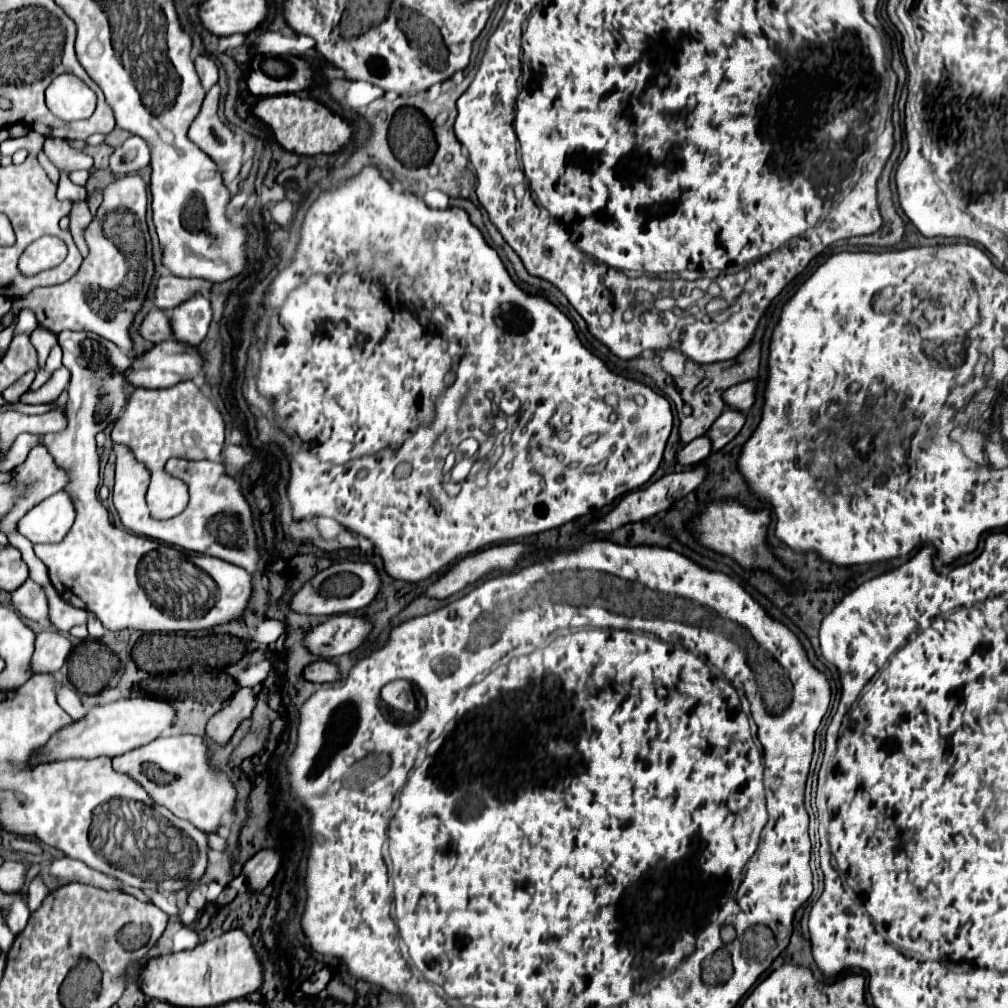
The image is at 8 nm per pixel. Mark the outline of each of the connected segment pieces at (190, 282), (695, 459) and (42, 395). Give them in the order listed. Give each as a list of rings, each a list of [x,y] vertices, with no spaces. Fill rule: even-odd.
[[[165,275],[157,283],[155,305],[161,309],[175,309],[187,299],[211,289],[213,289],[213,283],[205,279],[181,279],[175,275]]]
[[[707,435],[697,437],[695,441],[691,441],[689,445],[685,445],[685,449],[681,449],[677,453],[679,463],[683,465],[699,465],[701,461],[705,461],[711,455],[711,439]]]
[[[65,367],[57,369],[55,375],[37,391],[27,391],[21,395],[17,403],[27,403],[27,405],[37,405],[37,403],[49,403],[59,397],[59,393],[69,385],[69,371]]]

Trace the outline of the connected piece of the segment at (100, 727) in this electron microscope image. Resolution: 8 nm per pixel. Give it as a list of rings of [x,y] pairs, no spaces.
[[[137,695],[129,699],[119,699],[107,705],[97,705],[93,707],[85,719],[73,721],[73,725],[61,729],[61,733],[53,735],[49,741],[43,757],[35,759],[35,763],[43,759],[71,759],[71,757],[83,757],[83,759],[93,759],[99,755],[115,757],[123,755],[127,751],[133,751],[137,747],[143,747],[151,743],[153,739],[161,737],[165,731],[171,729],[173,721],[177,717],[177,711],[173,705],[165,699],[157,699],[153,695]]]

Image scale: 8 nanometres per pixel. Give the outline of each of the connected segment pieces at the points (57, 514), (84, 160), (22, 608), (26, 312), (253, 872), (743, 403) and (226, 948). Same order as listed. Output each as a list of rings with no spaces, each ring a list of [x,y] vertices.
[[[69,493],[51,495],[41,505],[35,505],[19,523],[17,533],[25,535],[31,543],[57,543],[61,541],[75,521],[75,505]]]
[[[48,137],[43,147],[45,154],[59,169],[75,171],[75,169],[89,169],[93,165],[93,159],[85,155],[83,151],[72,149],[67,140]]]
[[[27,579],[17,591],[13,591],[13,607],[23,617],[33,619],[37,623],[47,623],[49,621],[47,593],[33,579]]]
[[[21,309],[19,323],[17,323],[17,331],[33,331],[37,325],[39,323],[35,319],[35,313],[31,309]]]
[[[261,849],[259,853],[255,853],[245,867],[249,885],[257,891],[267,887],[267,883],[275,877],[279,869],[279,863],[281,863],[281,853],[277,849]]]
[[[757,381],[737,383],[725,391],[725,403],[731,409],[749,411],[755,403],[755,391],[757,391]]]
[[[233,929],[223,933],[221,937],[203,941],[191,951],[181,951],[181,953],[171,953],[151,959],[149,965],[143,969],[139,981],[141,981],[141,991],[151,999],[159,999],[159,1001],[165,999],[167,1003],[173,1003],[177,1007],[217,1007],[259,991],[265,979],[263,979],[263,965],[255,955],[251,939],[243,929]]]

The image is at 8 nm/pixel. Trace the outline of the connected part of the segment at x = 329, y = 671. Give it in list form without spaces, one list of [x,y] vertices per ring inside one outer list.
[[[319,659],[319,661],[311,663],[303,671],[303,675],[311,683],[335,683],[335,681],[339,681],[339,667],[335,663],[331,663],[331,661]]]

